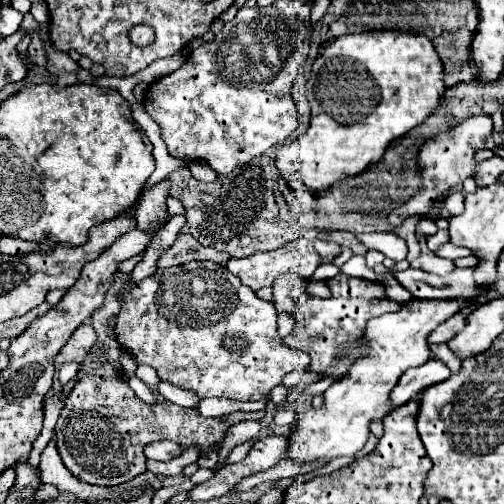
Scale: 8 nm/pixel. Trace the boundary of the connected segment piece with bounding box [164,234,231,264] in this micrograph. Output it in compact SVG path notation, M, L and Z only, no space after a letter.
M180 234L174 246L164 254L164 260L168 264L184 264L184 262L192 261L212 261L223 264L230 259L227 252L204 247L198 240L194 240L192 234Z

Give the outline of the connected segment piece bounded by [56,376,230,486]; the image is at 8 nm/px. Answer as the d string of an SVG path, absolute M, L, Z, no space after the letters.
M92 376L82 378L66 398L56 424L56 440L64 466L78 480L96 486L118 486L144 472L142 450L148 442L168 438L180 444L182 450L194 446L198 452L210 452L224 440L228 428L222 418L204 418L198 410L186 410L168 400L146 404L122 376Z

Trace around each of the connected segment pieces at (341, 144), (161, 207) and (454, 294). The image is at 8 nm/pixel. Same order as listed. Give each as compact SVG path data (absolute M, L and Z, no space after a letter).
M362 32L362 34L350 34L350 36L340 36L336 40L332 40L324 52L314 60L312 64L312 72L310 78L306 82L306 98L310 102L310 110L312 110L312 118L310 118L310 128L296 138L292 144L284 144L278 148L276 154L276 166L282 172L282 176L292 182L292 180L302 180L310 190L314 192L324 192L328 190L334 182L338 182L344 176L358 176L360 172L364 172L370 164L378 162L386 148L390 146L392 140L402 138L404 134L408 134L412 128L416 128L418 124L422 124L430 114L434 114L440 106L442 106L442 96L444 96L444 64L438 58L432 42L426 36L412 36L412 34L398 34L398 32Z
M162 180L160 184L156 184L156 188L142 192L142 200L140 200L140 206L134 216L138 222L138 228L142 228L142 230L162 228L166 224L166 220L168 220L168 214L166 214L168 190L170 190L168 180Z
M408 268L404 272L394 272L394 278L408 290L412 292L414 298L470 298L474 294L494 294L494 288L488 286L476 286L474 282L474 268L456 268L452 274L446 278L428 274L424 270L414 270Z

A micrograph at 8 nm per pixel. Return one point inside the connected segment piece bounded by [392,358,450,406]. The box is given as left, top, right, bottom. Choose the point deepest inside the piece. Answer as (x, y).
(434, 370)

